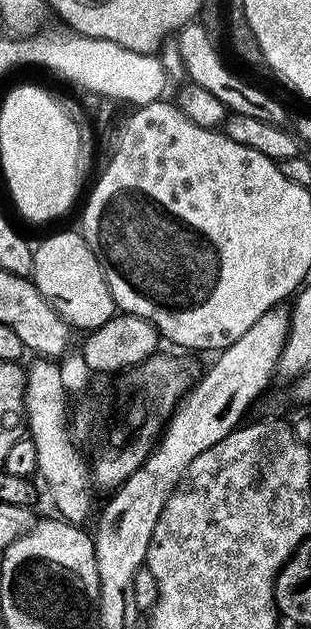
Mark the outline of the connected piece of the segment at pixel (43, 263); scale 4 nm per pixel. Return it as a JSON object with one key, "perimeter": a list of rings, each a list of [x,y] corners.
{"perimeter":[[[59,231],[43,239],[33,251],[30,278],[35,287],[53,305],[53,309],[72,329],[80,327],[83,333],[95,331],[117,313],[115,298],[105,281],[105,273],[82,234],[75,231]]]}

